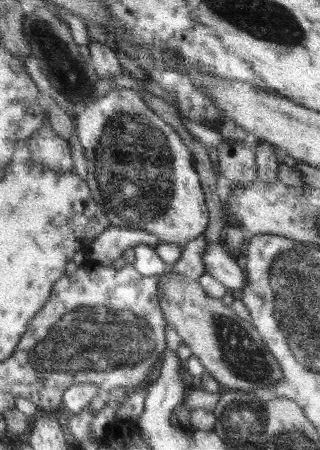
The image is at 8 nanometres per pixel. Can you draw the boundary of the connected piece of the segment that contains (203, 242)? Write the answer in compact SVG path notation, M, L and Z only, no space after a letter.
M204 234L196 237L182 247L178 262L169 266L169 270L173 273L184 275L189 279L200 278L201 274L206 273L204 266L204 252L206 252L207 240Z

